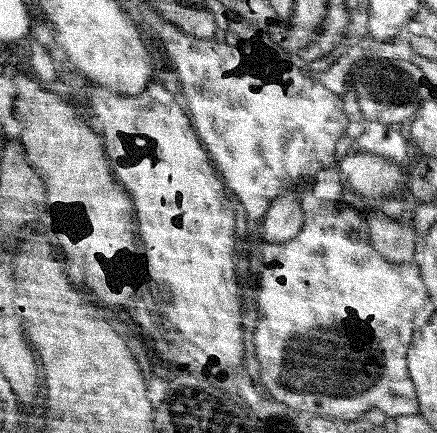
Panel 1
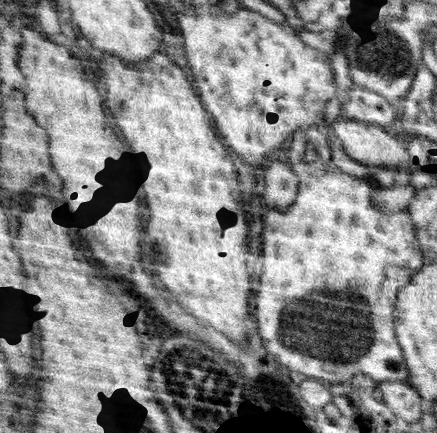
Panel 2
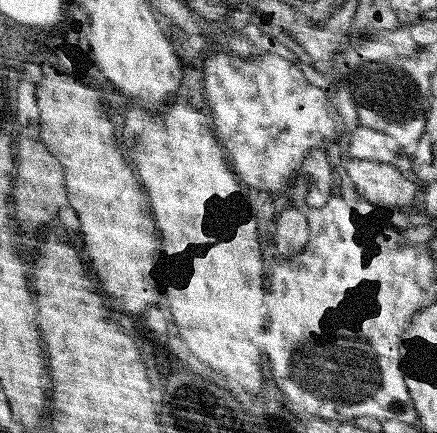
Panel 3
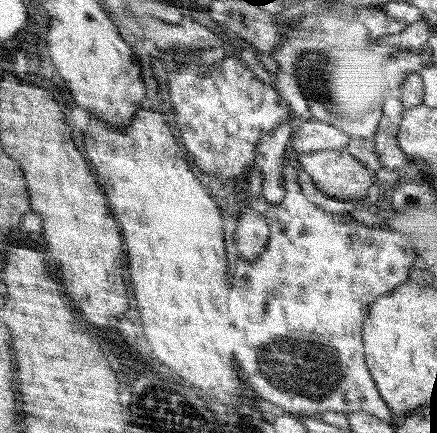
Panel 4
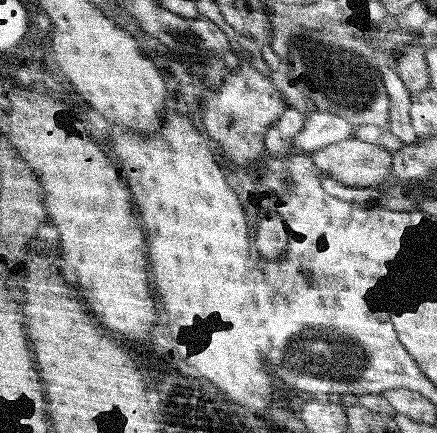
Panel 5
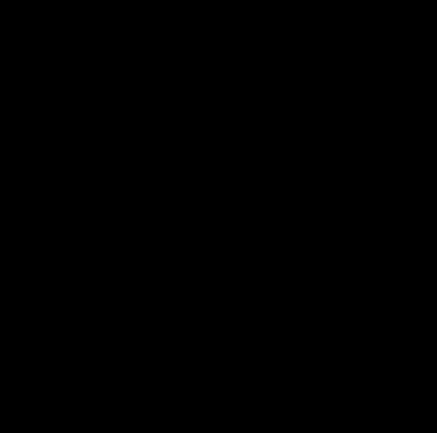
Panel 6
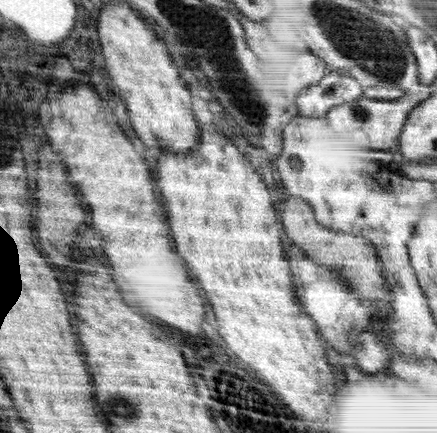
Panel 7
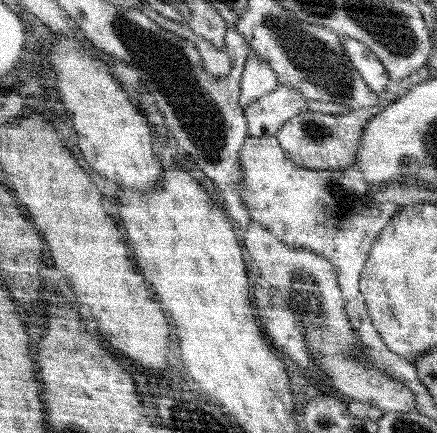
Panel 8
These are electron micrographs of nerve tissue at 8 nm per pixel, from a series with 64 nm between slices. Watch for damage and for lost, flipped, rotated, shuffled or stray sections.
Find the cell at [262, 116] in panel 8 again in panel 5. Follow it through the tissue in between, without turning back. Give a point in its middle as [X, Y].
[321, 128]

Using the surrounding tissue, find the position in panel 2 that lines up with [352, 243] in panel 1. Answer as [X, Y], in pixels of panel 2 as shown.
[345, 204]

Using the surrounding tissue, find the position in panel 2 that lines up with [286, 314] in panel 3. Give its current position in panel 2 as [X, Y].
[278, 276]

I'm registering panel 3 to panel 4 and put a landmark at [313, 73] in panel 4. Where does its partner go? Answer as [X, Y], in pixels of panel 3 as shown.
[357, 79]

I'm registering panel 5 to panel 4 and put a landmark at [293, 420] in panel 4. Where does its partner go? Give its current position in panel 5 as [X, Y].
[321, 406]

